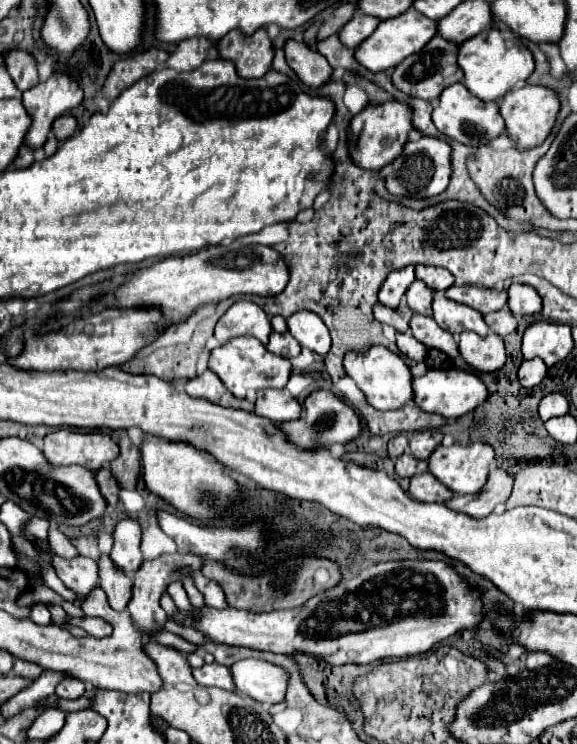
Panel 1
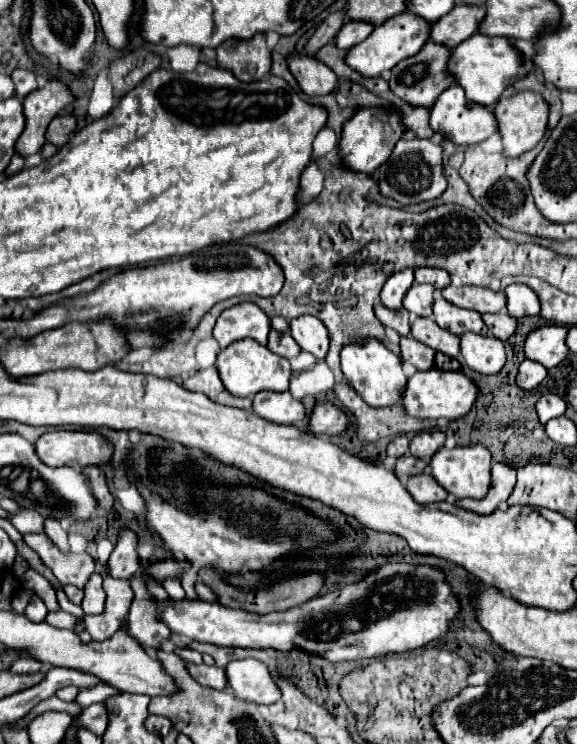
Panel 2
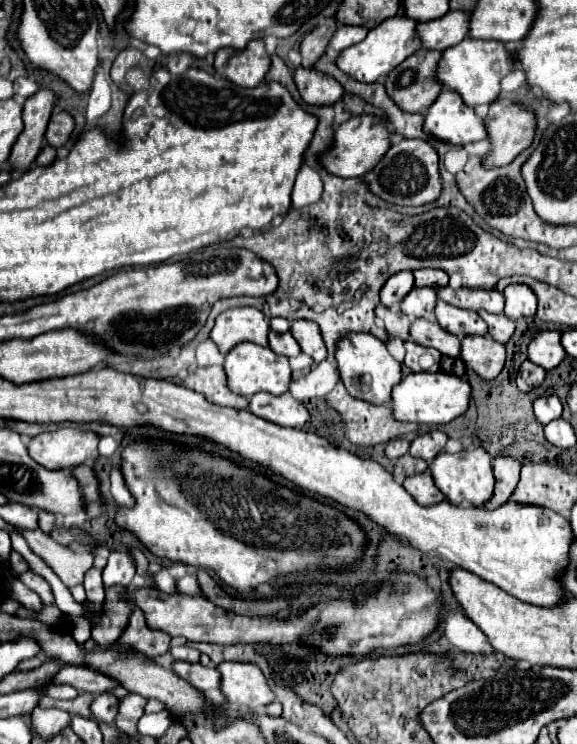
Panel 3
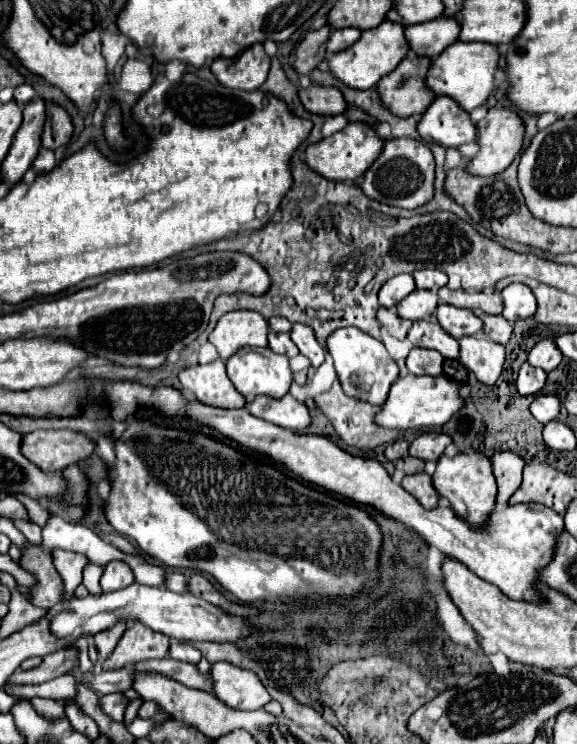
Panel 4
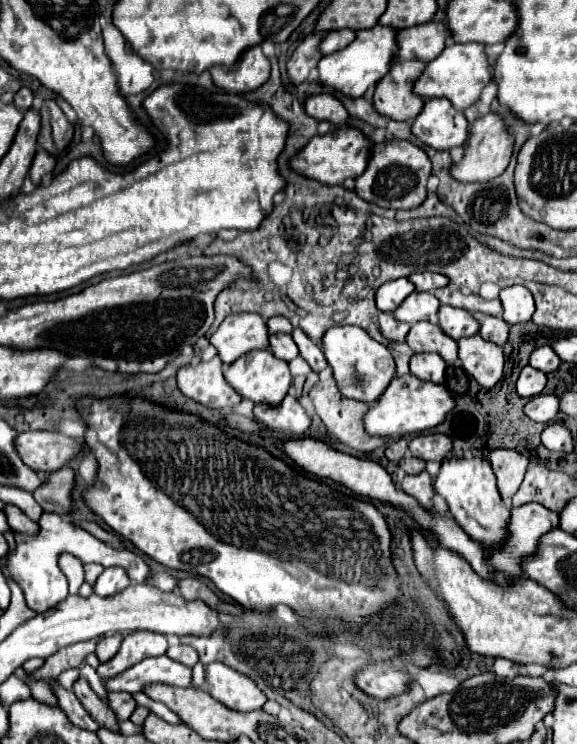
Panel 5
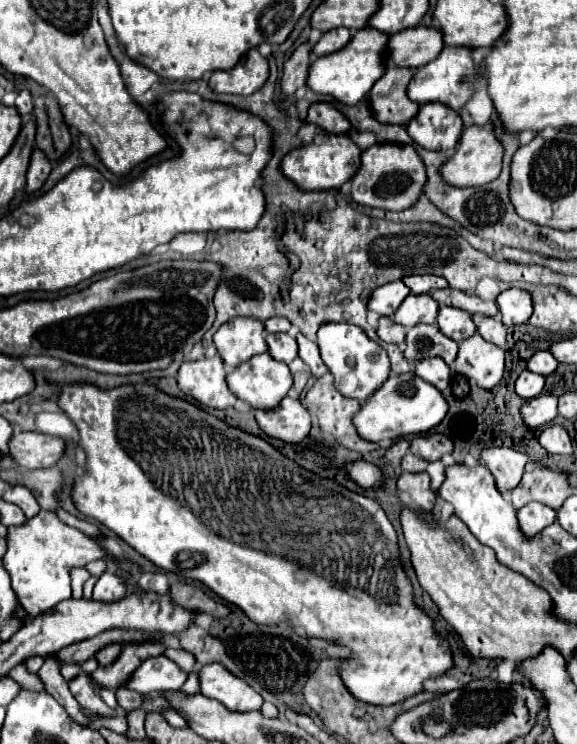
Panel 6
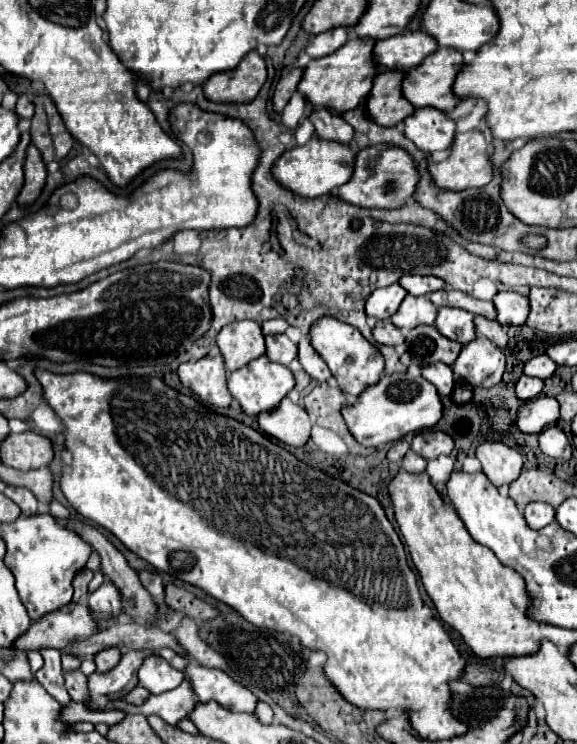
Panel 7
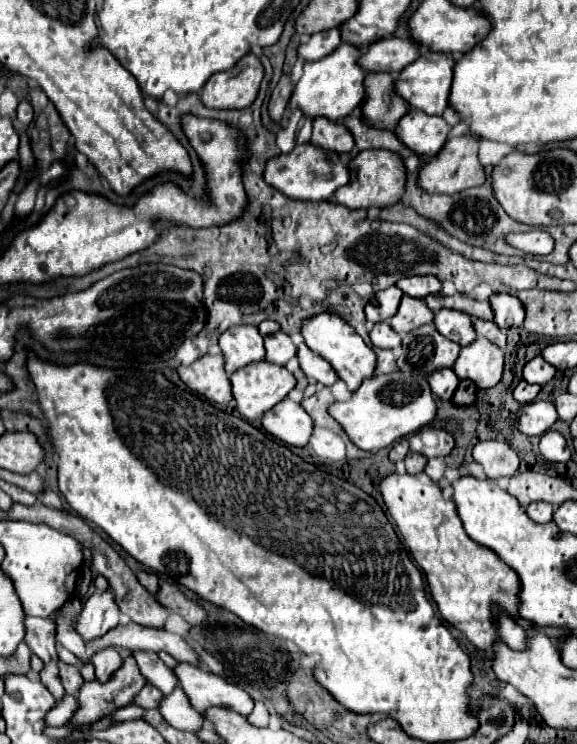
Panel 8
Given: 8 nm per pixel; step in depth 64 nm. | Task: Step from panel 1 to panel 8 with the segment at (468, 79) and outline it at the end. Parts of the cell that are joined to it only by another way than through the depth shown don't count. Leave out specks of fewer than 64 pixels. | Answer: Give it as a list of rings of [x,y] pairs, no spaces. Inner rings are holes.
[[[422,52],[416,62],[406,66],[398,76],[396,76],[396,92],[414,108],[424,110],[426,114],[442,114],[446,106],[450,106],[450,84],[454,76],[454,64],[456,60],[452,56],[446,56],[442,52]]]

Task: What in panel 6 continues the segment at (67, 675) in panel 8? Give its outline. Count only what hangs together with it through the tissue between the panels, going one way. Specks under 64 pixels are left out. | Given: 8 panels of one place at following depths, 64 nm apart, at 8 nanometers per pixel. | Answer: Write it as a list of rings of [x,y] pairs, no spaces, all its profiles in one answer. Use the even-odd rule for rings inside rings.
[[[78,674],[72,682],[70,682],[70,692],[74,694],[74,698],[80,702],[82,708],[90,710],[92,714],[98,714],[100,718],[114,718],[116,710],[108,708],[102,698],[94,692],[90,678],[86,674]]]

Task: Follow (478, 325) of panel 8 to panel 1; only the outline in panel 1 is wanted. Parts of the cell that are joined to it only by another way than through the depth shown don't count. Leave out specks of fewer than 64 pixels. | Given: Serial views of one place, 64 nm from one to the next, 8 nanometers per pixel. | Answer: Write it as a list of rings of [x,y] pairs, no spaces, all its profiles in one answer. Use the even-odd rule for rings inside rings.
[[[508,306],[502,308],[502,310],[498,310],[498,312],[486,314],[484,320],[486,320],[486,324],[490,326],[490,330],[496,332],[498,336],[508,336],[508,334],[514,332],[516,326],[518,326],[518,318],[510,312]]]

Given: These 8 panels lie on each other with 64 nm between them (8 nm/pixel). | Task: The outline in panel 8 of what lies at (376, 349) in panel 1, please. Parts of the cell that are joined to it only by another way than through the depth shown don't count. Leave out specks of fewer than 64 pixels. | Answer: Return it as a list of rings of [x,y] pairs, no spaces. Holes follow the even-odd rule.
[[[324,312],[318,314],[316,318],[308,318],[308,322],[304,322],[302,326],[302,336],[312,352],[320,354],[324,360],[330,362],[330,366],[334,368],[338,378],[346,382],[350,392],[354,392],[366,378],[374,376],[376,360],[378,360],[374,350],[366,346],[360,334],[356,334],[356,330],[352,330],[352,326],[348,326],[348,322],[344,322],[340,316]]]

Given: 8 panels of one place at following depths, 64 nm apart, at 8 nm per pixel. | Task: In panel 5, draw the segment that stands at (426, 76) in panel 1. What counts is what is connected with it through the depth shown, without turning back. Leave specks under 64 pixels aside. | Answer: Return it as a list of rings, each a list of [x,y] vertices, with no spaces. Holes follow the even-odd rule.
[[[412,58],[394,62],[392,70],[376,84],[374,106],[382,116],[392,120],[410,120],[420,114],[424,100],[414,92],[414,82],[420,78],[426,62]]]

